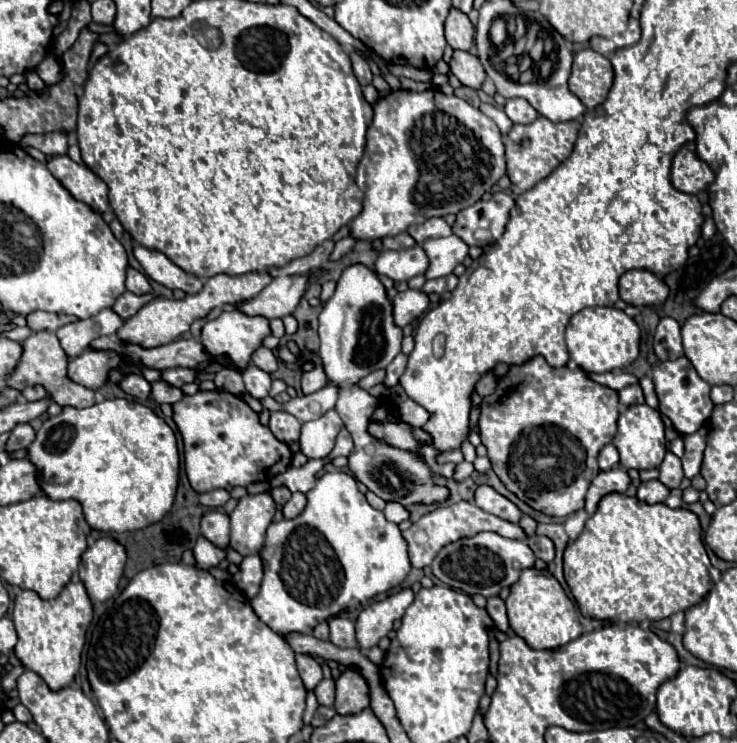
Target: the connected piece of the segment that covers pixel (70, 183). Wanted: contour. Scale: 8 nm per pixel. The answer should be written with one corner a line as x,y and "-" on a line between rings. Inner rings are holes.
68,154
52,156
48,160
48,170
76,196
76,200
88,204
94,212
106,212
108,204
108,186
98,178
86,164
76,164

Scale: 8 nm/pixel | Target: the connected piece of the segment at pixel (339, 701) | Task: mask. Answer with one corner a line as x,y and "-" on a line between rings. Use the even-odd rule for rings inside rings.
346,668
346,672
336,680
334,710
342,716
360,714
368,708
368,700
368,684
364,684
364,678
354,668

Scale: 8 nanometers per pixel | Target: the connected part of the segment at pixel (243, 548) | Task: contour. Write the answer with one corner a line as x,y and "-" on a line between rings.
268,492
250,494
238,500
238,506
230,514
232,536
230,548
242,556
258,554
264,544
266,528
276,512
276,502

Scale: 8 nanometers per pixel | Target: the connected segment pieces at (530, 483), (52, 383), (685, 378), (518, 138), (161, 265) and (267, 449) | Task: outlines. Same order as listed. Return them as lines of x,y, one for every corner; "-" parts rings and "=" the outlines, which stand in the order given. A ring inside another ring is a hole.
532,356
532,358
530,358
528,362
524,362
522,366
514,366
514,364
512,364
510,370
508,370
508,374
506,374
506,378
504,378
504,376
498,378
498,386
496,386
496,390
494,390
494,396
496,396
496,400
488,400
488,398
482,400
478,426
480,426
482,444
486,446
488,458
490,458
490,462
492,462
492,470
496,472
496,476
500,478
500,482
502,482
512,494
516,494
522,502
526,502
530,508
534,508
534,510
538,510
538,512
544,512
546,516
564,518
564,516
570,516
570,514
582,510
582,508
584,508
586,490
588,490
592,478
600,472
598,462
596,462
598,452
602,450
602,446
610,444
612,438
614,438
614,434
616,434
618,404
620,404
620,402
618,402
618,392
612,390
612,388
606,388
606,386
602,386
602,384
596,384
594,380
590,380
588,372
582,370
582,368
576,368
576,370
572,370
572,368
568,368
568,366
558,366
558,368
554,368
554,366
550,366
550,364
544,360
544,356
=
48,330
34,332
32,336
28,336
22,342
22,348
24,348
22,360
16,366
16,372
12,372
12,376
6,380
6,384
12,384
12,388
16,388
16,390
24,390
26,386
40,384
40,386
46,388
48,396
60,406
88,408
88,406
92,406
96,402
94,400
94,390
90,390
86,386
80,386
74,380
70,380
70,376
68,376
68,356
62,350
60,340
58,340
58,336
54,332
48,332
=
680,356
676,360
666,360
654,366
652,382
656,386
656,396
660,400
658,410
670,418
670,422
680,434
694,434
710,418
714,408
710,400
710,384
696,374
686,356
=
538,116
532,124
514,124
512,130
504,136
508,178
512,182
512,192
522,194
530,190
534,184
544,180
562,160
566,160
574,148
578,130
580,130
578,120
552,122
544,116
=
134,246
134,256
142,264
144,272
158,284
164,284
166,288
174,290
180,288
186,294
196,294
202,290
204,282
196,278
194,274
186,274
182,268
172,264
162,252
144,248
144,246
=
200,390
194,396
184,396
172,408
174,422
184,440
186,476
196,492
210,492
214,488
232,490
234,486
270,480
290,466
290,448
258,422
258,414
242,398
230,392

